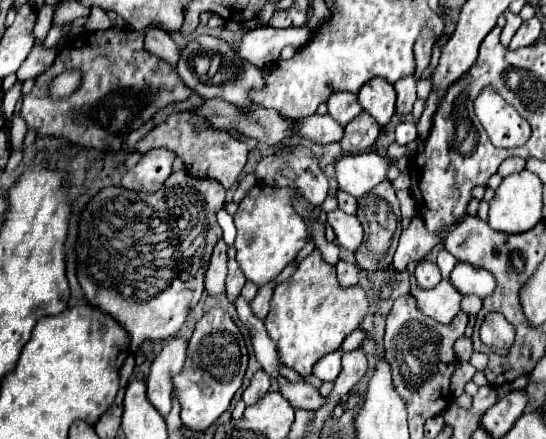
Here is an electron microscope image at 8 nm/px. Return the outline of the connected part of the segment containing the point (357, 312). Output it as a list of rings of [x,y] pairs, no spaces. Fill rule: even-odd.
[[[314,249],[296,269],[296,273],[286,279],[284,283],[280,283],[274,291],[274,297],[270,301],[270,313],[268,317],[264,319],[264,325],[268,329],[268,335],[272,337],[272,341],[276,343],[276,349],[278,349],[278,359],[282,365],[294,369],[300,377],[308,377],[312,375],[312,367],[314,363],[326,355],[326,353],[332,353],[336,351],[342,341],[354,331],[360,327],[364,315],[368,313],[368,299],[366,299],[366,293],[362,287],[354,285],[354,287],[348,287],[348,289],[342,289],[338,287],[338,279],[336,279],[336,271],[334,267],[330,267],[324,257],[320,255],[318,249]]]

